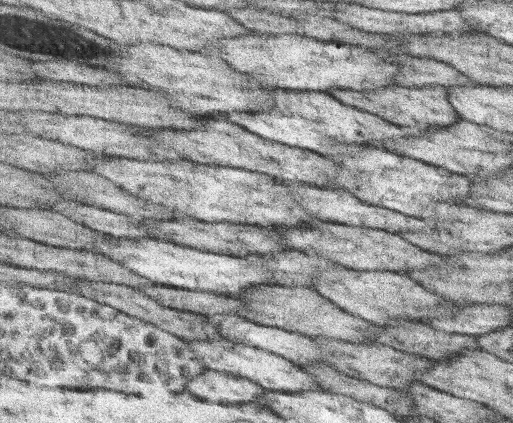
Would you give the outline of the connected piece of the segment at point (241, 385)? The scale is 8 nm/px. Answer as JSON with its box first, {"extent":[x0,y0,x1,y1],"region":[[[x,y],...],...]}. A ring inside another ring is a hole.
{"extent":[186,369,267,404],"region":[[[207,369],[186,385],[192,394],[226,404],[257,401],[267,391],[260,384],[235,374]]]}

